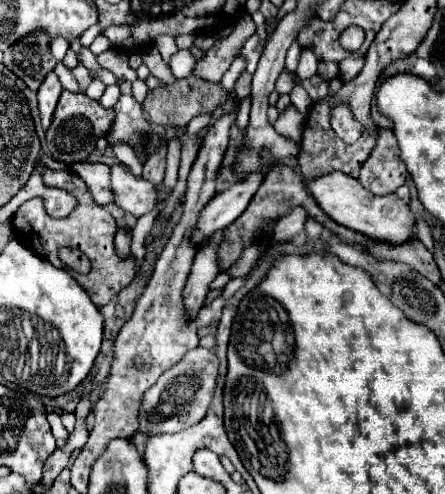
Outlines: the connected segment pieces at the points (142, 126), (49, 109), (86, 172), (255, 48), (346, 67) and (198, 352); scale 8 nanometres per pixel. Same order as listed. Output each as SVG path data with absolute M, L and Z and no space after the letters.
M120 82L120 100L114 104L114 122L108 130L108 144L126 142L134 150L144 150L146 158L160 148L166 138L154 134L150 122L142 114L142 106L132 98L130 82Z
M50 72L46 76L46 80L42 82L40 90L38 90L38 112L40 112L40 120L42 120L42 126L44 130L50 126L52 122L52 114L54 114L54 108L58 104L58 98L62 94L62 86L56 78L54 72Z
M78 162L76 168L72 168L88 186L92 198L106 206L112 204L112 192L110 192L110 168L106 164L86 164L86 162Z
M254 34L254 36L250 36L248 40L246 40L246 44L244 44L244 48L242 48L242 52L240 52L240 56L244 56L246 58L246 62L248 62L248 72L252 74L254 70L256 70L256 66L258 66L258 60L260 60L260 56L262 56L262 52L264 52L264 44L260 42L260 38Z
M354 56L344 58L344 60L340 62L340 70L342 70L342 74L344 74L344 80L346 80L346 82L352 80L352 78L360 72L362 66L364 66L364 58L354 58Z
M194 348L188 352L178 364L174 364L168 372L164 372L158 382L144 394L140 412L138 412L138 432L146 436L156 434L174 434L184 428L190 428L192 424L198 424L212 402L214 388L216 388L216 376L218 376L218 358L214 350L208 348Z

